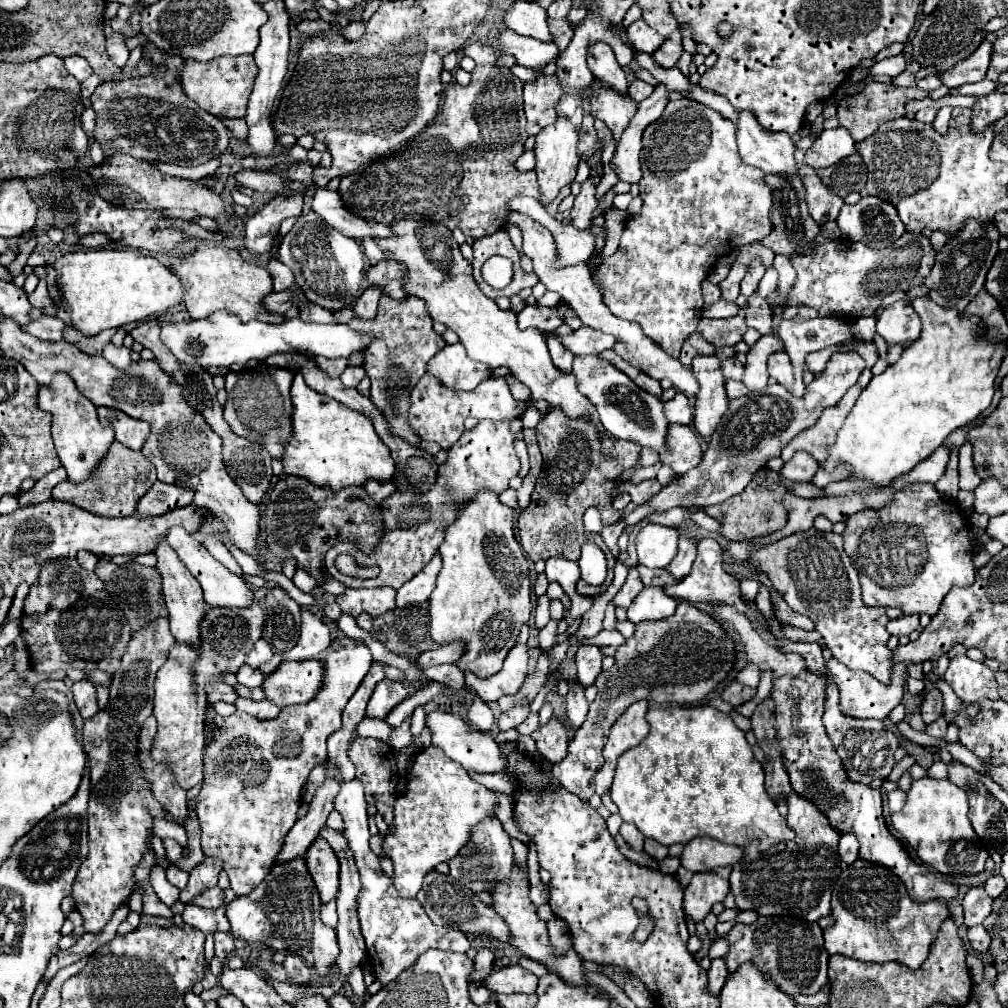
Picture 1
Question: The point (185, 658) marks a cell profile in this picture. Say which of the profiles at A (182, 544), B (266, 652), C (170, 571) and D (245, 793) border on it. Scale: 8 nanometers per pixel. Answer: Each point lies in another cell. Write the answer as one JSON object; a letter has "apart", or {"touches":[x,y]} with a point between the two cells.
{"A":{"touches":[233,606]},"B":{"touches":[251,650]},"C":{"touches":[198,633]},"D":{"touches":[203,763]}}

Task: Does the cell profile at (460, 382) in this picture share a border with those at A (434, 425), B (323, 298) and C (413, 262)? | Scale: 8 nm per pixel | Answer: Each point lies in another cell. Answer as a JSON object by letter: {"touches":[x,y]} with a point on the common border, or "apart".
{"A":{"touches":[451,387]},"B":"apart","C":{"touches":[473,359]}}

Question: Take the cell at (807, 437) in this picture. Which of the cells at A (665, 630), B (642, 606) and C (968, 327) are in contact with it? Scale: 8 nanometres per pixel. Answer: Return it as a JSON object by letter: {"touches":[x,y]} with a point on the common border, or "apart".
{"A":"apart","B":"apart","C":{"touches":[839,428]}}

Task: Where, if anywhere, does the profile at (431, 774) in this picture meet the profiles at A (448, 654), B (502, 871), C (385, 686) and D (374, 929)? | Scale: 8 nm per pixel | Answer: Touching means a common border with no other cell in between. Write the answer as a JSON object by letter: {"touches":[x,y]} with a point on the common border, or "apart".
{"A":"apart","B":{"touches":[472,837]},"C":"apart","D":{"touches":[398,893]}}

